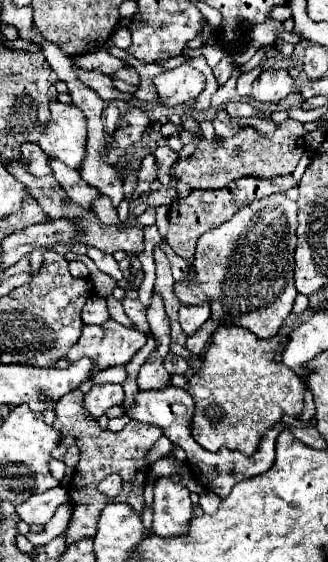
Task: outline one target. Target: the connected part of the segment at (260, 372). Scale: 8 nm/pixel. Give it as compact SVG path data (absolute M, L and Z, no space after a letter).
M220 325L214 335L212 343L206 349L202 369L188 381L188 393L196 403L196 411L192 417L192 437L208 451L218 451L222 447L230 451L240 451L244 455L252 455L260 437L266 433L268 427L280 423L282 415L298 415L302 411L304 399L304 383L292 369L284 363L274 363L276 351L286 345L288 339L284 335L274 335L270 339L258 339L248 329L240 329L238 325Z

